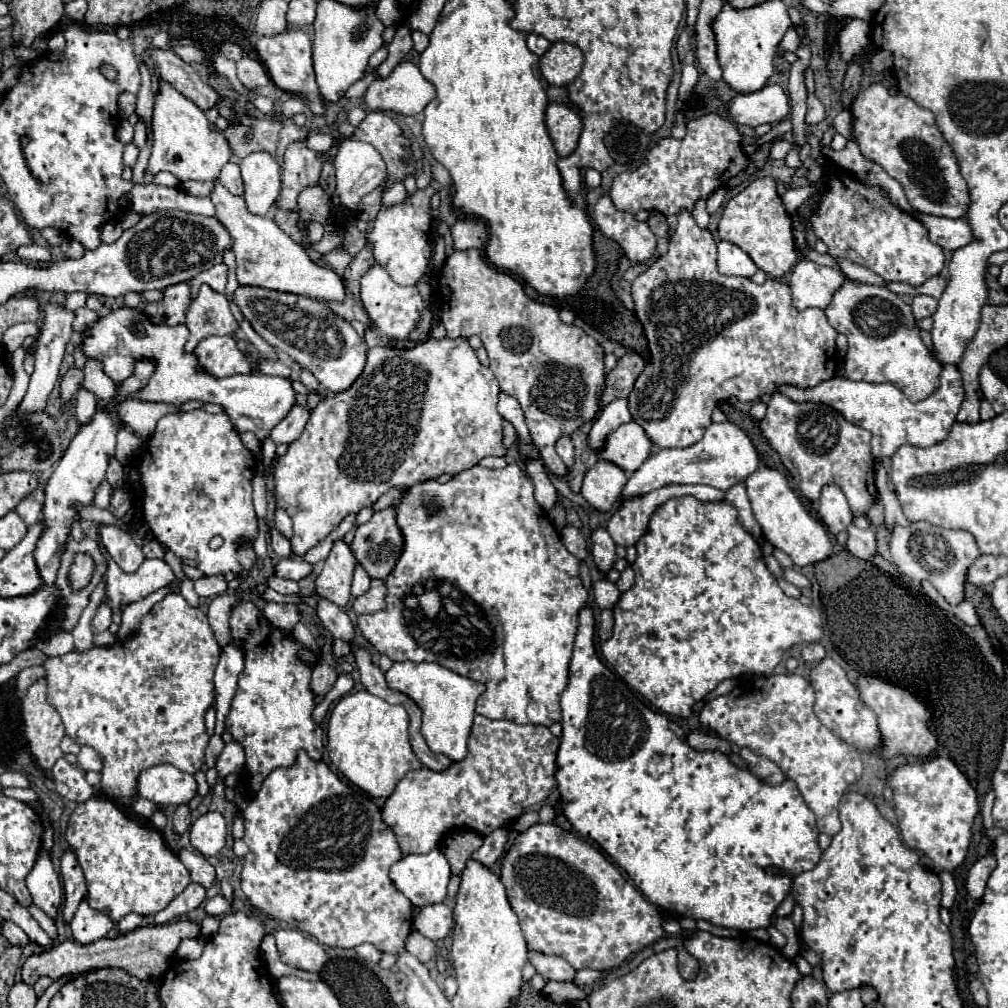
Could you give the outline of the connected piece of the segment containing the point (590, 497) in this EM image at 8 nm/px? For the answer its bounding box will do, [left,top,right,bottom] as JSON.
[582,459,626,511]

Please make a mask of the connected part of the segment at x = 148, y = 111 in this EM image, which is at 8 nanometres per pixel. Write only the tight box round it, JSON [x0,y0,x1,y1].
[136,65,154,131]

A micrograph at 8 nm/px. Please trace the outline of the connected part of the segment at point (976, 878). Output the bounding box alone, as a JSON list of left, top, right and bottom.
[966,855,996,899]

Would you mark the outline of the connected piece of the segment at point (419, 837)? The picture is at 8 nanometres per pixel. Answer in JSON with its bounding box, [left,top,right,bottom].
[382,715,560,855]

